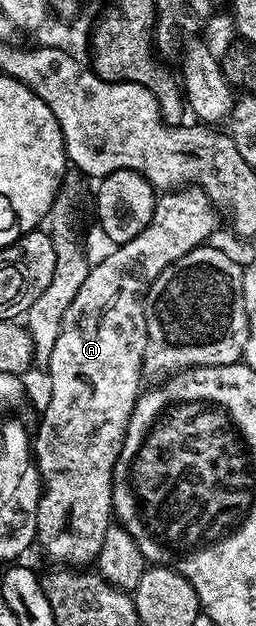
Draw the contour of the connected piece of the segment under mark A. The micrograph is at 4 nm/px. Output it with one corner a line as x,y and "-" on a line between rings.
184,187
174,191
167,191
162,194
155,202
153,219
149,219
149,227
141,231
141,235
133,235
124,245
115,245
112,253
108,257
103,257
99,262
92,264
88,271
88,277
85,283
81,284
81,289
77,291
73,301
65,311
64,321
61,323
60,334
57,336
57,343
54,344
45,373
51,376
51,394
47,397
47,406
43,409
43,418
39,421
39,430
36,428
33,433
33,448
35,451
35,466
39,469
39,475
43,479
43,493
39,497
39,506
37,507
37,538
38,548
43,548
49,556
63,567
85,567
89,561
94,562
101,551
101,543
105,543
105,531
113,523
113,514
111,512
111,475
115,472
115,464
119,458
119,452
123,446
123,436
127,430
127,424
131,418
131,412
135,406
135,400
141,392
141,384
144,380
143,375
143,356
147,351
147,324
145,323
145,295
149,287
181,255
189,255
189,251
199,248
200,245
208,244
211,232
215,229
215,217
217,210
211,201
205,195
205,191

